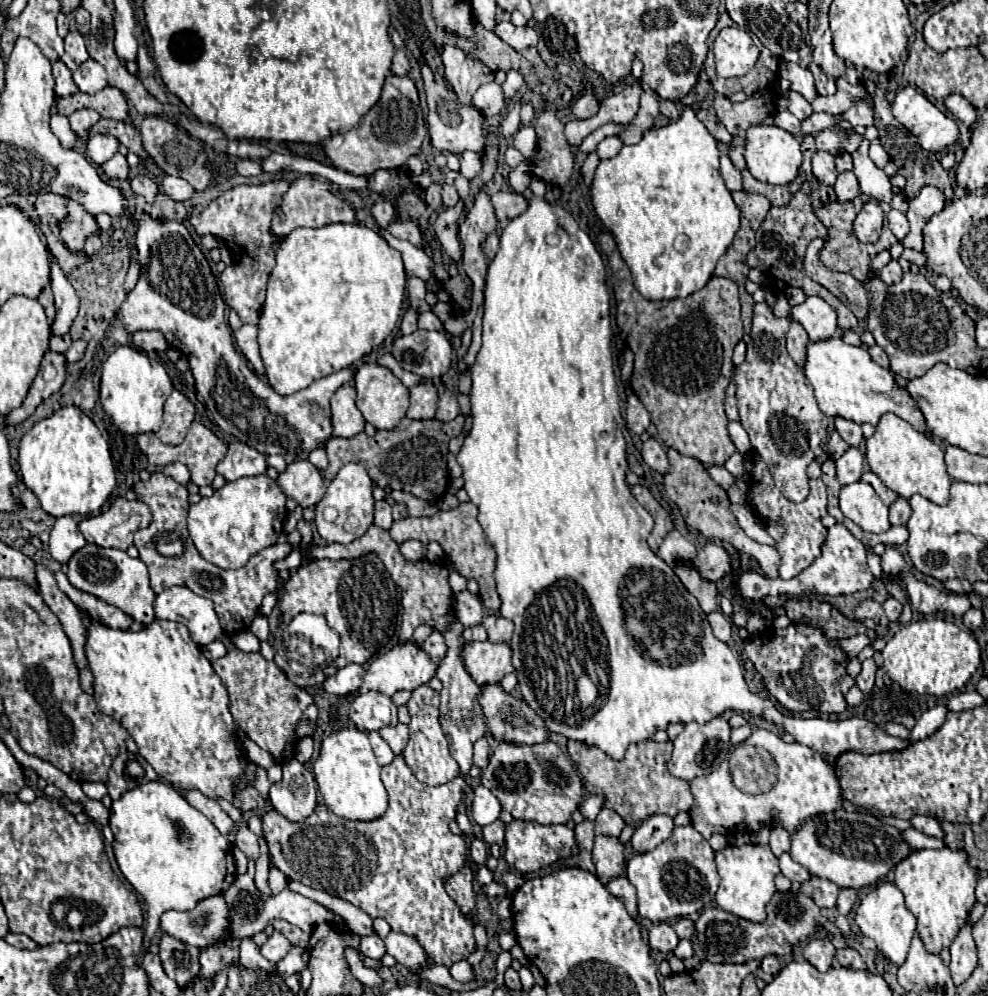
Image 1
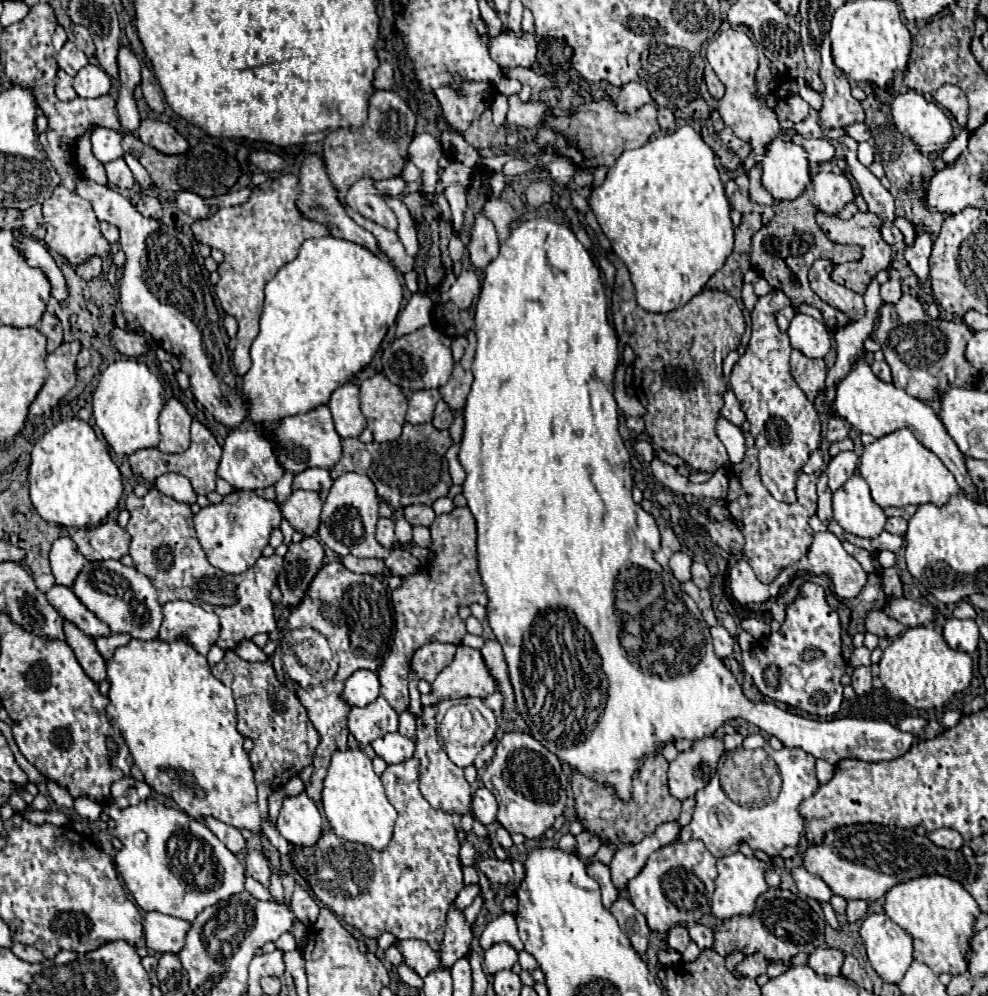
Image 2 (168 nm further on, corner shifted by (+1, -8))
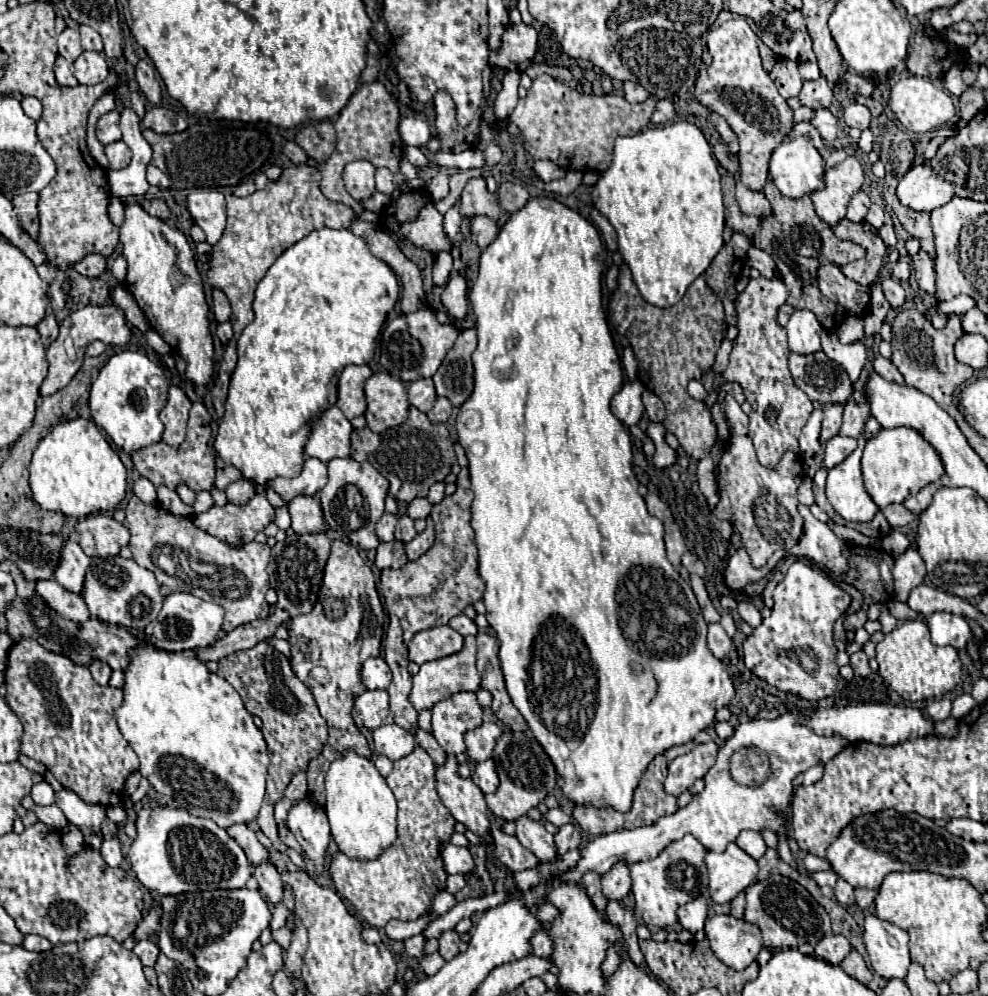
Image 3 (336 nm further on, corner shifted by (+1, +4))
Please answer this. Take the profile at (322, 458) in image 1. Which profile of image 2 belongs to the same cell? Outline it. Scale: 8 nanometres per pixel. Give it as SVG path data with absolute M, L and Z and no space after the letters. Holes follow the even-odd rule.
M308 468L308 470L294 476L292 488L320 492L320 490L328 490L330 484L332 484L332 478L330 478L328 470L324 470L324 468Z

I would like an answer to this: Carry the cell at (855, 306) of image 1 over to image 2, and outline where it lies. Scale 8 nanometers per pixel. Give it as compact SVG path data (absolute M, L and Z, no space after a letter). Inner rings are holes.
M818 258L812 268L810 268L810 286L812 290L824 300L828 302L832 308L844 312L850 320L860 320L864 318L866 314L866 306L864 306L864 300L860 294L852 292L850 288L846 286L840 286L836 284L832 278L830 278L830 272L832 272L832 262L826 260L826 258Z

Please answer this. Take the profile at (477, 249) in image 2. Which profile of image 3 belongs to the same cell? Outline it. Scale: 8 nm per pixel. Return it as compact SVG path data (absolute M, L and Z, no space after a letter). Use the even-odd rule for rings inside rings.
M476 216L472 218L470 224L472 230L472 240L484 250L496 236L498 236L498 224L486 216Z

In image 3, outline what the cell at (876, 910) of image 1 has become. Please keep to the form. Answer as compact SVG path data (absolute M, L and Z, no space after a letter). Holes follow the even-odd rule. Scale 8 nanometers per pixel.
M874 914L866 918L864 924L864 944L870 956L872 970L882 978L906 978L910 966L908 954L908 934Z

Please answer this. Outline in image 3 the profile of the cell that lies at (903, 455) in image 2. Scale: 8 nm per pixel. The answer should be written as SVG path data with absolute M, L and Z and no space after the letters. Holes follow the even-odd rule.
M892 428L880 430L872 440L864 446L862 456L862 476L864 488L874 500L874 504L882 510L888 504L904 502L910 496L916 496L920 488L932 482L940 482L944 474L944 466L936 450L912 428Z

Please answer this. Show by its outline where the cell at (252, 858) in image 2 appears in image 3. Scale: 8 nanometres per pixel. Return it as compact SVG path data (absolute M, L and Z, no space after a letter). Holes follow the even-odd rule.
M260 864L256 866L254 878L260 884L260 892L264 894L264 898L268 900L270 906L276 906L278 902L282 902L282 882L280 882L280 874L272 864Z

